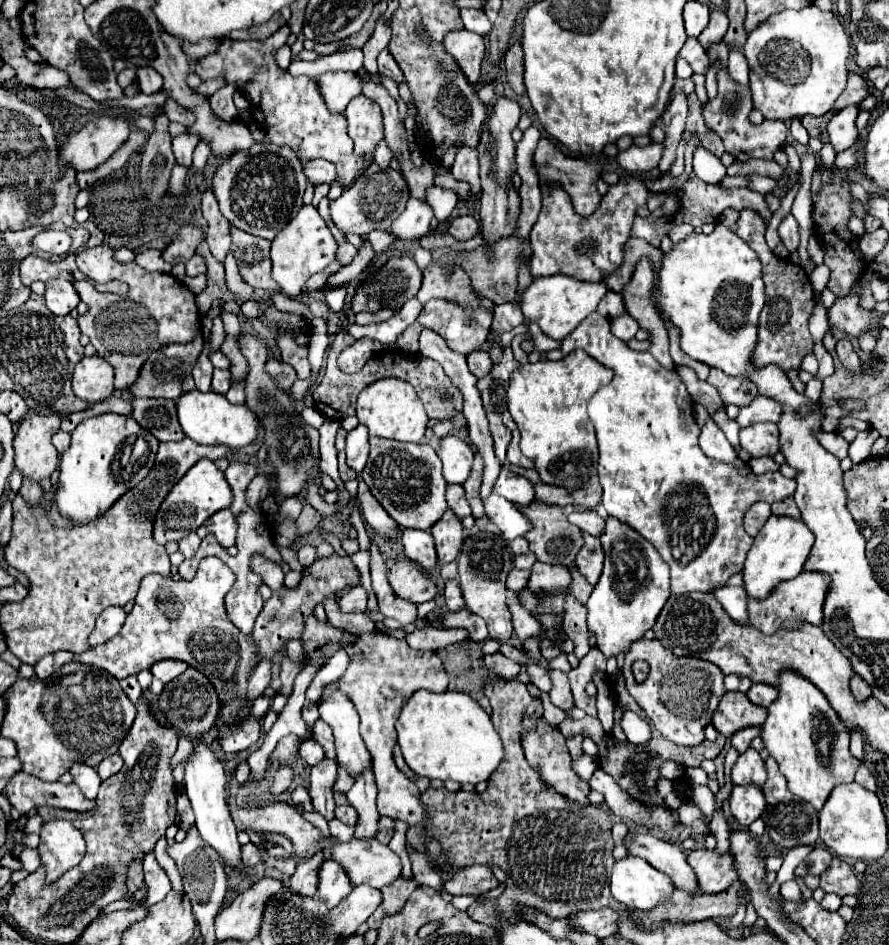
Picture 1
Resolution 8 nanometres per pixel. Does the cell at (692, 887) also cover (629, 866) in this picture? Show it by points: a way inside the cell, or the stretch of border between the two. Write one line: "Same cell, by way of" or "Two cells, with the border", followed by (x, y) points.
Two cells, with the border (628, 854), (645, 859), (652, 867), (667, 875), (667, 878), (670, 878), (670, 881), (674, 884), (675, 890)

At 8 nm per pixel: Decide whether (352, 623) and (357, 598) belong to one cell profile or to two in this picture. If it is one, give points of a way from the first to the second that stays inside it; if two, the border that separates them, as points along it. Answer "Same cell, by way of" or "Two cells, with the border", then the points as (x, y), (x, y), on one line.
Two cells, with the border (343, 593), (343, 597), (340, 599), (339, 606), (344, 613), (365, 613)

